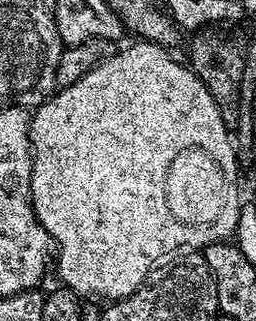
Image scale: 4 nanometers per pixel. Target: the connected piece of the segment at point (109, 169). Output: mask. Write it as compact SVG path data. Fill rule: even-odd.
M132 42L129 48L121 47L116 55L109 60L103 60L98 66L94 66L94 70L90 70L90 74L86 74L82 78L78 78L78 82L74 82L74 86L66 86L59 89L55 94L48 97L39 108L31 113L30 123L28 125L28 137L32 143L32 209L36 212L38 222L51 234L54 241L54 272L60 275L59 283L63 287L76 293L80 298L95 298L100 302L115 302L124 300L130 294L134 294L140 287L144 285L145 278L151 274L152 269L161 263L165 258L171 257L173 254L179 253L181 250L203 250L208 244L227 241L231 232L240 224L240 172L236 160L236 149L234 147L233 137L230 135L230 129L222 122L222 114L220 108L214 102L214 98L210 94L210 90L192 71L187 63L179 64L176 60L171 60L169 49L160 48L157 44L149 44L147 42Z

